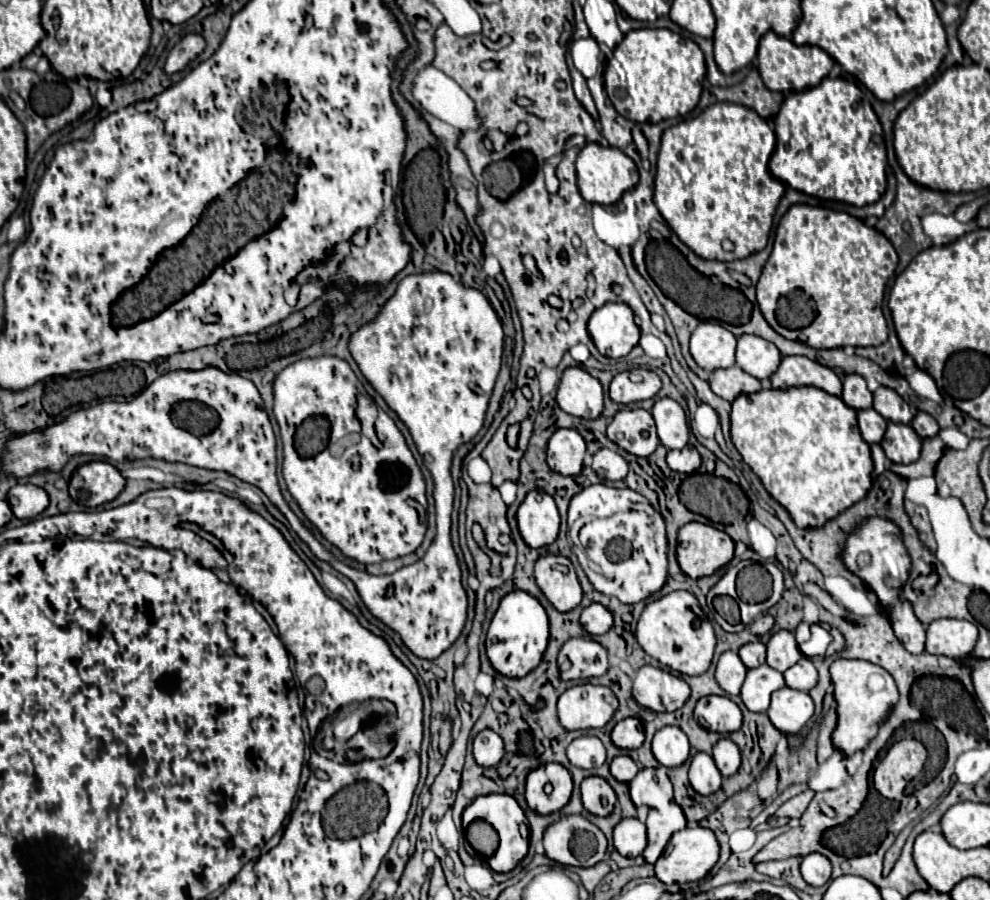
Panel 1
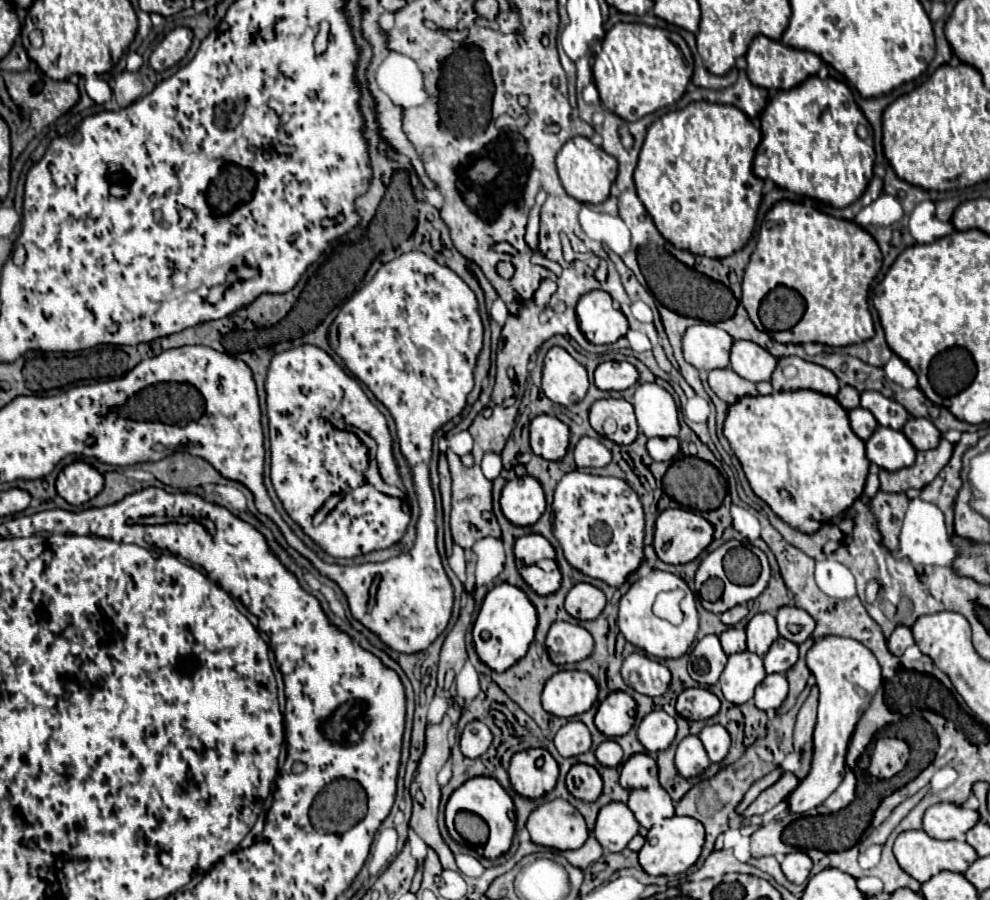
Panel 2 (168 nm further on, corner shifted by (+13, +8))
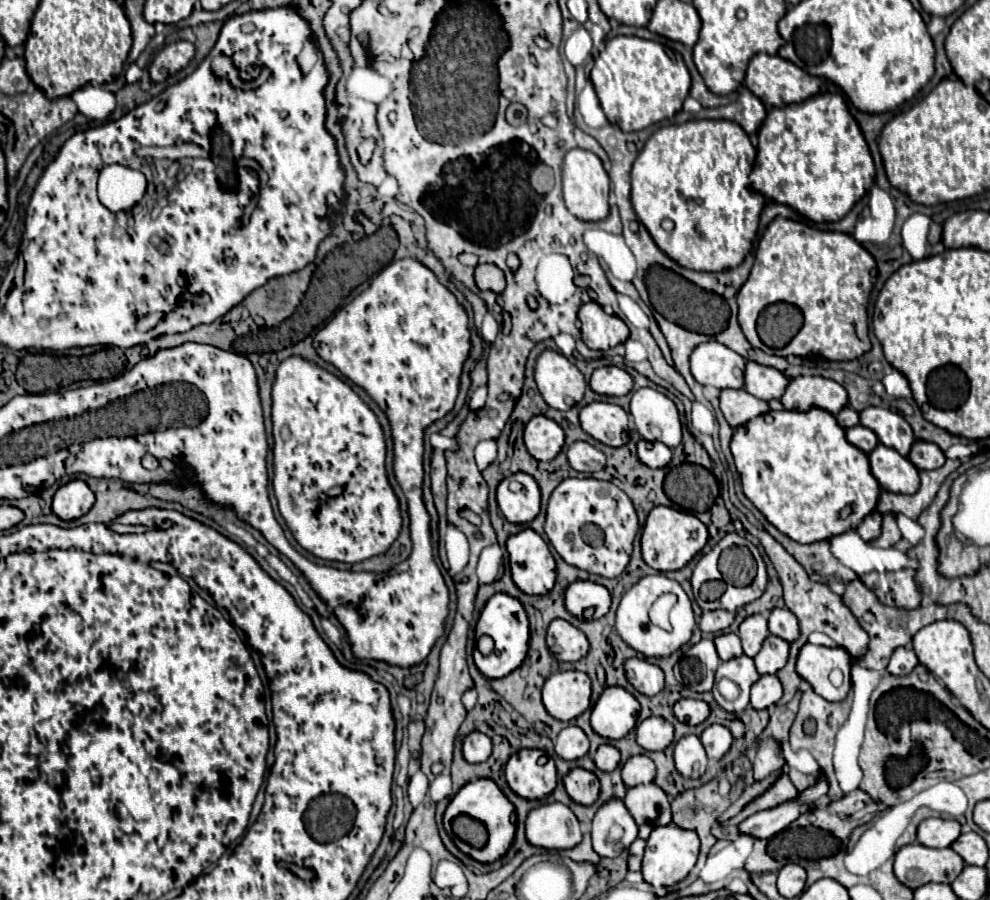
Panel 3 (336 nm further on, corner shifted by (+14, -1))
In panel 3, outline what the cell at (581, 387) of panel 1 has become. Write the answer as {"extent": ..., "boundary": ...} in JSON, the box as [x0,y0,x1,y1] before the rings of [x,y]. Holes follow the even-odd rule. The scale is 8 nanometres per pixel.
{"extent":[534,350,584,410],"boundary":[[[544,350],[534,366],[534,380],[544,402],[556,410],[570,410],[584,396],[582,372],[560,352]]]}

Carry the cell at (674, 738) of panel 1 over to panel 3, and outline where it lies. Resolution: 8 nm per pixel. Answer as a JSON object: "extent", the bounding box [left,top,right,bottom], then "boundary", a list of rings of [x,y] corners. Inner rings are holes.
{"extent":[636,716,674,750],"boundary":[[[652,716],[636,726],[636,740],[644,750],[664,750],[672,744],[674,728],[668,720]]]}

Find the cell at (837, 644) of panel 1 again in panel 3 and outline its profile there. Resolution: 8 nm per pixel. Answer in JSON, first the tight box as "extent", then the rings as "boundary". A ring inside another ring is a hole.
{"extent":[768,608,798,642],"boundary":[[[774,608],[768,616],[768,630],[786,642],[794,642],[798,638],[798,620],[788,608]]]}

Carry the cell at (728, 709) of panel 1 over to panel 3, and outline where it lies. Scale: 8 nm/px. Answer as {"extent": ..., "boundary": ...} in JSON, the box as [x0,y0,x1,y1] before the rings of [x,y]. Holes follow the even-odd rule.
{"extent":[674,698,710,726],"boundary":[[[682,698],[674,704],[674,714],[680,722],[696,726],[700,722],[704,722],[710,714],[710,706],[702,700],[692,700],[692,698]]]}

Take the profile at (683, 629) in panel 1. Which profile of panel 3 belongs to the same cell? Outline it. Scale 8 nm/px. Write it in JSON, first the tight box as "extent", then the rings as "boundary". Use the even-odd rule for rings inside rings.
{"extent":[616,574,696,658],"boundary":[[[654,574],[654,576],[644,576],[642,580],[638,580],[620,600],[620,606],[618,606],[618,612],[616,612],[616,628],[618,628],[618,634],[622,636],[622,640],[632,646],[636,652],[644,654],[646,658],[662,658],[662,656],[670,656],[672,652],[676,652],[680,646],[684,646],[690,636],[692,636],[692,630],[696,626],[696,618],[694,618],[694,612],[692,612],[692,604],[690,604],[690,598],[688,594],[682,590],[682,586],[676,582],[676,580],[670,580],[666,578],[664,574]],[[666,592],[672,592],[678,596],[678,602],[674,604],[672,608],[672,632],[666,632],[658,626],[654,626],[648,618],[648,610],[652,606],[652,602],[666,594]]]}

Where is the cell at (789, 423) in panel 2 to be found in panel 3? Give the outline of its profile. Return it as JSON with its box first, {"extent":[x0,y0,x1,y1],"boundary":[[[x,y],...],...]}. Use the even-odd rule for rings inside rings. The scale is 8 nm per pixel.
{"extent":[730,410,880,544],"boundary":[[[770,410],[736,428],[730,448],[746,498],[764,514],[770,524],[796,542],[812,544],[830,540],[848,530],[856,530],[860,522],[876,510],[880,484],[870,472],[868,456],[846,440],[844,428],[840,428],[836,418],[826,410]]]}

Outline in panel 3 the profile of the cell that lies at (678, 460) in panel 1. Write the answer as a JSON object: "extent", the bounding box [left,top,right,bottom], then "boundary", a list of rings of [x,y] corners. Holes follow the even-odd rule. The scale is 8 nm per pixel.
{"extent":[636,440,672,468],"boundary":[[[640,440],[636,444],[636,452],[642,464],[650,466],[650,468],[664,468],[670,464],[672,460],[672,450],[660,442],[648,442],[648,440]]]}

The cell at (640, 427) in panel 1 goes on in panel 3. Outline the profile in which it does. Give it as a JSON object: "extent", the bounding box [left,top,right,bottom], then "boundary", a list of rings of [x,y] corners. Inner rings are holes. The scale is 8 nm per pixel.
{"extent":[580,402,630,446],"boundary":[[[590,402],[580,410],[580,426],[606,446],[624,446],[630,440],[628,414],[610,402]]]}

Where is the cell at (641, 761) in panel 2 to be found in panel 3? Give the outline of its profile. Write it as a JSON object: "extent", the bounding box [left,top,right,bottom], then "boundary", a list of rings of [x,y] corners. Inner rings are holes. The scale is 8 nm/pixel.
{"extent":[622,754,656,786],"boundary":[[[638,754],[628,758],[628,762],[622,766],[622,780],[626,786],[638,786],[638,784],[650,784],[656,776],[656,766],[646,754]]]}

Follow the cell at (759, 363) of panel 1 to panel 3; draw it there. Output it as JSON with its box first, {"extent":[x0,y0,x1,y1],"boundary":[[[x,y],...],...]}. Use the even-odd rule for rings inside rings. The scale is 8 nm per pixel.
{"extent":[746,362,788,400],"boundary":[[[756,362],[746,364],[746,392],[760,400],[772,400],[780,398],[784,394],[784,388],[788,386],[788,378],[778,372],[776,368],[762,366]]]}

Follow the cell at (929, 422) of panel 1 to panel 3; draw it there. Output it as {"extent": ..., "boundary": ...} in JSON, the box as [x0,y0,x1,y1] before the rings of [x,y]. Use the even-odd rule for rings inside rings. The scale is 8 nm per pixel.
{"extent":[908,440,946,470],"boundary":[[[924,440],[914,442],[914,446],[908,454],[908,460],[918,470],[936,470],[936,468],[944,466],[944,462],[946,462],[944,452],[936,444],[930,444],[930,442],[924,442]]]}

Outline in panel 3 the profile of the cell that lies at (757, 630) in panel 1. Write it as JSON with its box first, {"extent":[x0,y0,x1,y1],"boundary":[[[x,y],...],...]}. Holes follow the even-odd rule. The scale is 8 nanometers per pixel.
{"extent":[698,610,734,632],"boundary":[[[712,610],[712,612],[702,612],[698,620],[698,628],[702,632],[724,632],[732,624],[734,614],[726,610]]]}

